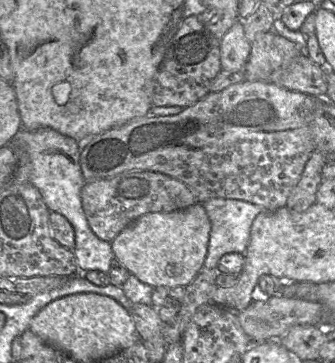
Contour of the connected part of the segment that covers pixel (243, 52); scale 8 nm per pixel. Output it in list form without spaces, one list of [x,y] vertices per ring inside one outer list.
[[[236,20],[220,39],[221,68],[228,71],[243,71],[248,61],[251,43],[244,33],[241,20]]]

